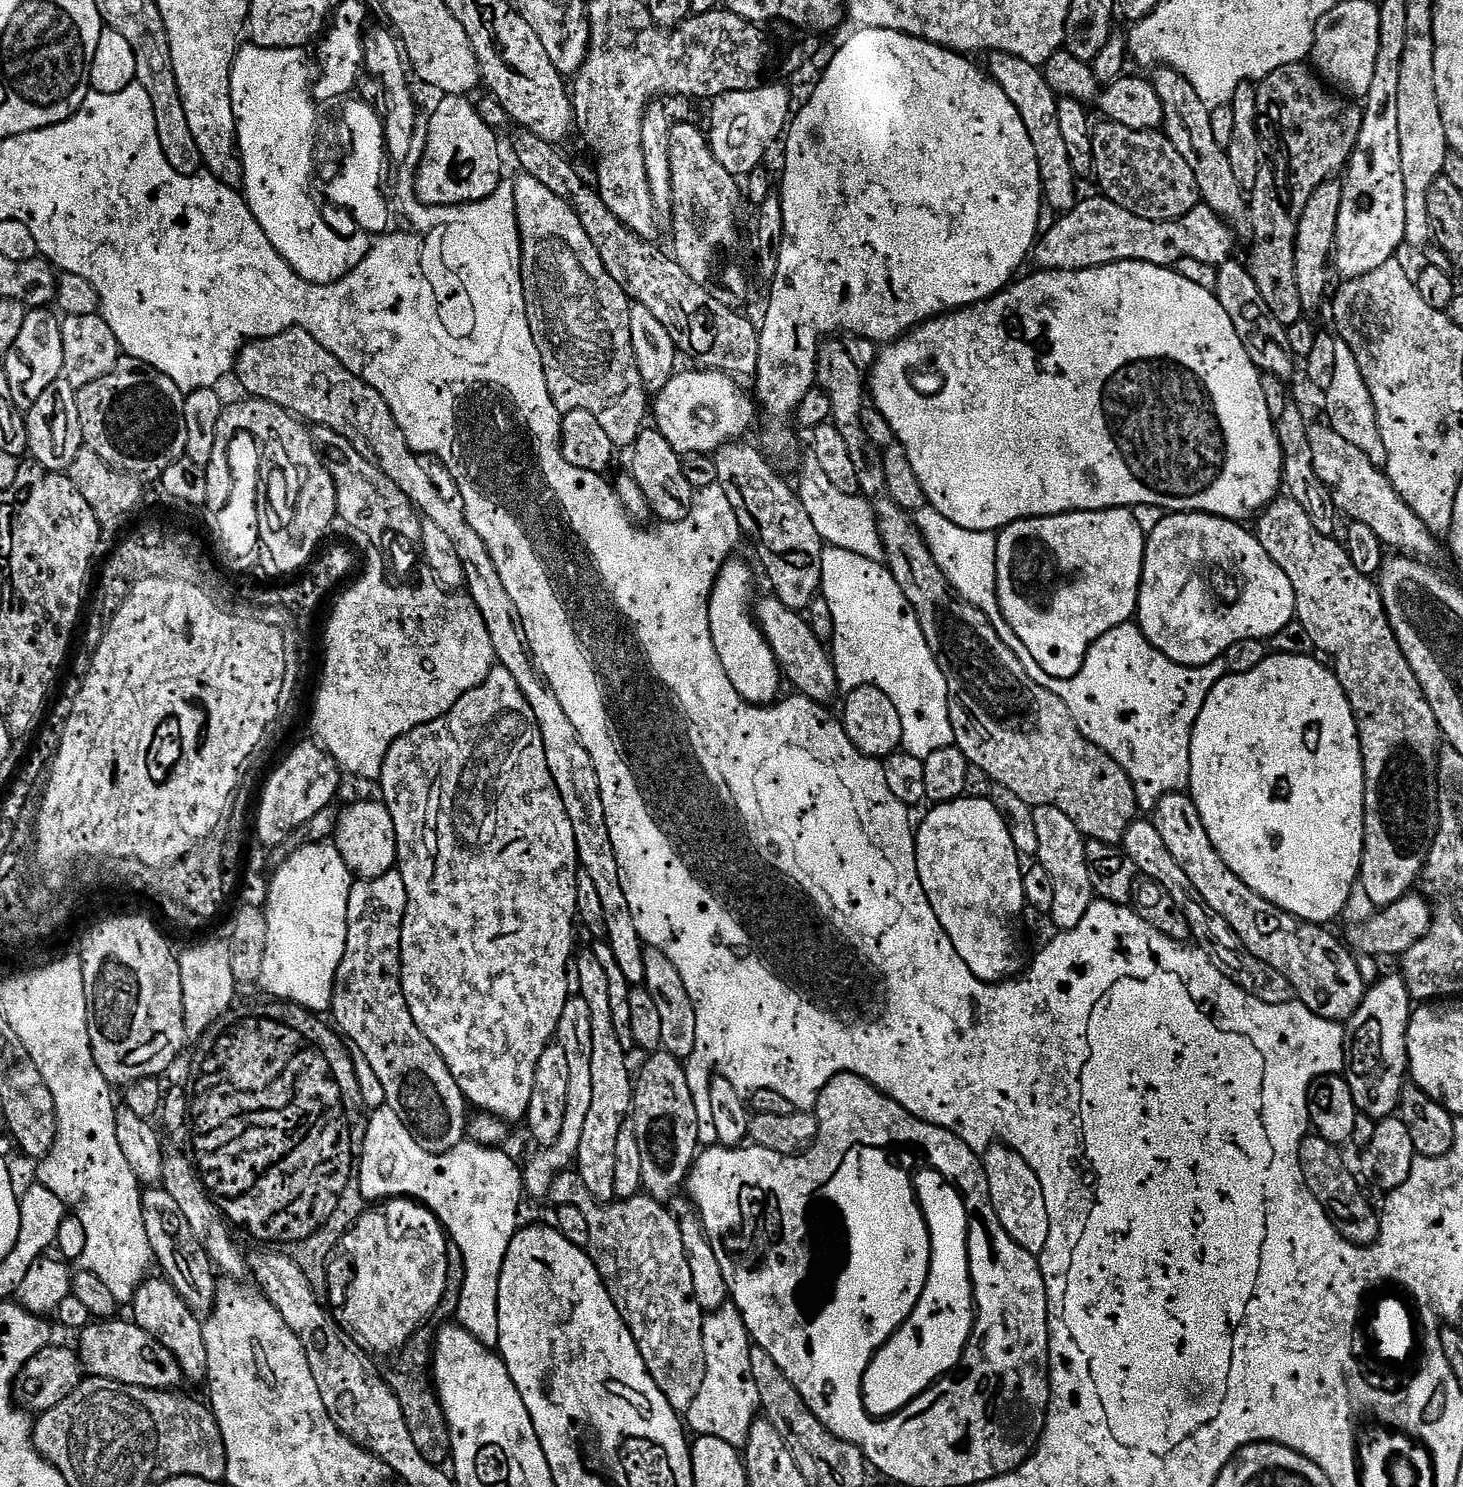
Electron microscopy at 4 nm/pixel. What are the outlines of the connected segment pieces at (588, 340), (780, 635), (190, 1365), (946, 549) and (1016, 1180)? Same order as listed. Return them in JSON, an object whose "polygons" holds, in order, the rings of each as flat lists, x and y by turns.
{"polygons":[[[521,175,521,180,515,181,516,189,516,210,517,223,520,226,520,235,523,245,523,274,524,283,529,293,539,292,542,294,542,303,544,304,545,319,544,325,549,331,548,353,544,355,544,372,548,375,548,389,552,394,552,401,556,403,561,413,572,411,589,411,594,414,607,426,614,424,624,424,628,420,628,424,632,428,639,429,640,423,644,420,644,407,646,409,650,404,649,393,645,389,643,376,640,373,639,362,636,358,637,333,634,331,634,304,630,299,624,286,611,270,603,264,602,254,599,246,592,241,590,234,586,232,586,228,582,226,576,209,570,203,548,190,542,182,538,182,538,178,532,175]],[[769,598,764,605,759,605,758,620,767,636,770,646,779,660,783,675,793,684,795,691,809,700,825,706,831,705,836,696,836,688,841,687,836,673,836,666,832,662,829,649,816,637,816,632,804,621,801,613,793,608,787,608,781,600]],[[145,1279,140,1289,136,1291,134,1322,142,1330,146,1330,146,1334,150,1334,158,1342,162,1342,162,1346,166,1346,166,1350,170,1350,174,1354,189,1381,203,1381,208,1374,208,1355,206,1354,206,1338,202,1320,196,1317,199,1315,181,1298,180,1292,171,1280,152,1279]],[[935,510,925,511,924,514,923,535,937,557,943,558,945,561,948,559,952,563,953,569,951,568,950,576,954,581,955,591,965,601,971,602,977,608,991,609,991,604,994,604,998,596,998,592,992,589,992,584,988,581,992,576,992,563,995,562,996,556,998,560,993,537,987,532,968,532]],[[1000,1145,985,1153,985,1172,988,1175,989,1192,996,1212,1007,1232,1033,1255,1039,1255,1054,1236,1054,1217,1048,1193,1038,1176,1035,1165,1009,1145]]]}

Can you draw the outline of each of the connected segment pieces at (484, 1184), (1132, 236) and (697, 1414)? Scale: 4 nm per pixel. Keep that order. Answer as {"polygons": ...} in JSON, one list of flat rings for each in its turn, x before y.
{"polygons":[[[480,1144,477,1148,459,1148,459,1146,456,1146,454,1150,450,1150,449,1152,432,1153,432,1160,444,1160,444,1164,440,1164,440,1168,415,1168,413,1164,399,1164,396,1168,391,1168,388,1165,384,1168,358,1169,361,1193,368,1202,384,1202,389,1198,411,1198,427,1206,433,1214,439,1216,445,1229,450,1233,451,1239,455,1243,456,1240,460,1243,460,1256,464,1259,464,1289,460,1292,460,1316,464,1320,488,1320,488,1322,495,1322,498,1318,498,1284,500,1282,500,1275,504,1269,506,1254,510,1250,510,1242,516,1236,522,1224,522,1221,520,1221,520,1199,525,1199,526,1196,522,1168,520,1164,512,1164,510,1157,500,1156,500,1152,501,1149,499,1147,488,1147]],[[1100,194,1093,200,1081,199,1073,212,1063,213,1059,217,1060,221,1049,232,1047,229,1043,233,1034,249,1035,267,1040,270,1075,272,1078,268,1101,268,1104,264,1127,260,1165,266,1180,266,1183,260,1197,260,1200,264,1224,264,1232,252,1229,221,1217,212,1202,212,1179,220,1161,222,1138,218,1138,214]],[[725,1306,705,1315,704,1353,708,1359,708,1377,704,1380,704,1388,700,1391,698,1398,688,1407,686,1413,687,1427,696,1436,722,1438,722,1442,730,1442,737,1446,747,1445,748,1439,751,1437,752,1424,758,1419,756,1411,761,1411,762,1408,760,1383,752,1373,753,1347,754,1341,748,1335,748,1327,744,1324,744,1319,736,1307]]]}

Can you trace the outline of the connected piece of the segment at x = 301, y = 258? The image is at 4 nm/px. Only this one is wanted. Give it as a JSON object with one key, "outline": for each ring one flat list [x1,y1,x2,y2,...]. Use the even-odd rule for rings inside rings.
{"outline":[[252,42,245,43,236,53,236,60,232,63,232,105,236,119,236,139,240,150,240,160,244,163,243,191,246,193,248,209,262,226,266,238,282,254,285,262,294,269,299,276,306,278,311,284,334,284,344,276,350,274,359,263,362,263,374,244,378,242,383,228,376,228,369,236,361,230,353,230,349,236,343,236,336,225,336,219,342,216,340,209,327,196,312,196,310,178,312,178,312,116,276,116,276,92,268,92,268,84,276,88,276,73,286,61,286,52,282,49,264,49]]}

